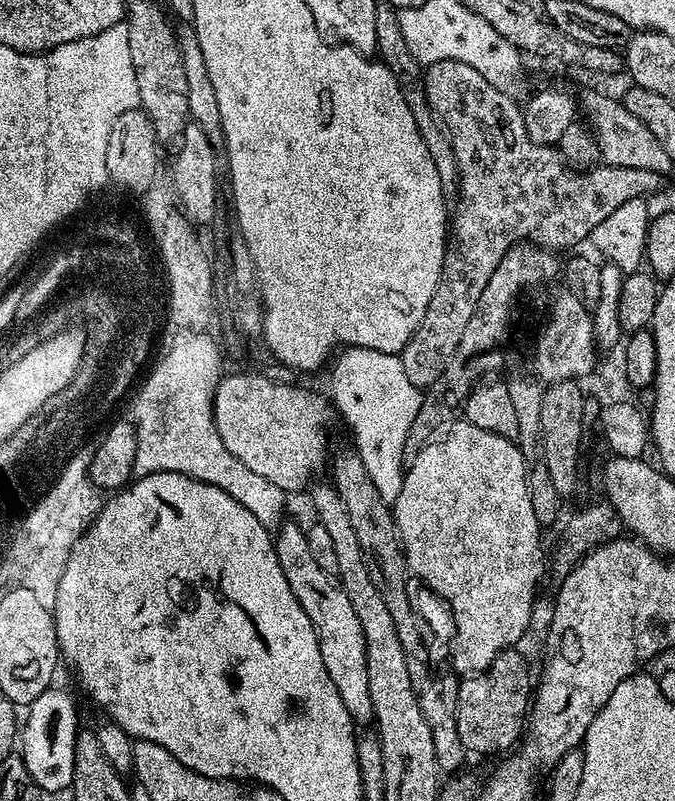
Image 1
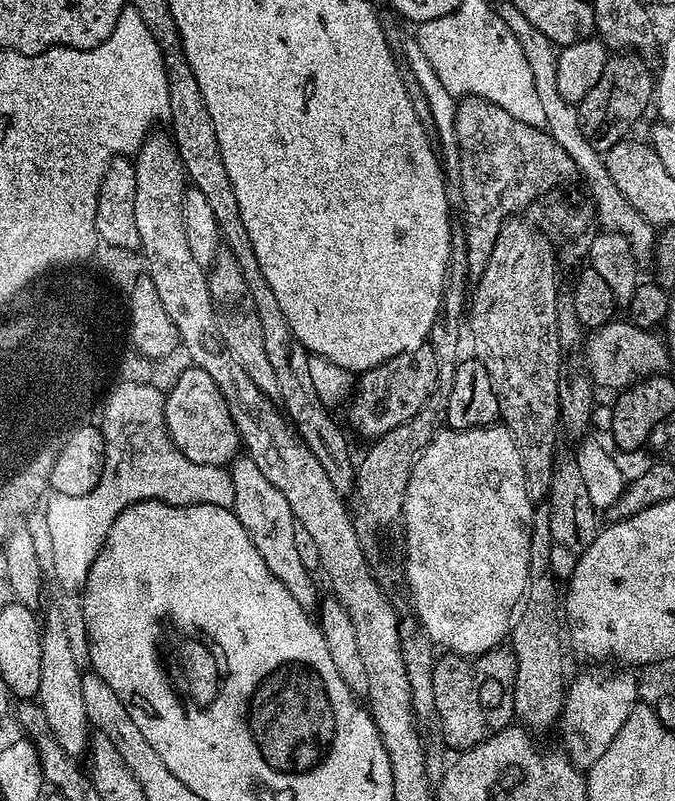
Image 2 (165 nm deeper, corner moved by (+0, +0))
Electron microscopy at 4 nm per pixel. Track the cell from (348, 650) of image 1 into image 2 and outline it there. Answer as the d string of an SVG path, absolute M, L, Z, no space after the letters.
M237 458L230 464L230 492L232 488L232 501L230 507L235 512L238 522L250 534L250 542L262 554L270 574L294 594L296 601L306 610L317 607L318 597L316 598L316 584L313 573L302 566L302 558L298 558L298 550L294 550L294 526L296 520L293 519L291 508L286 502L283 494L275 489L263 477L263 474L252 460L247 458Z

